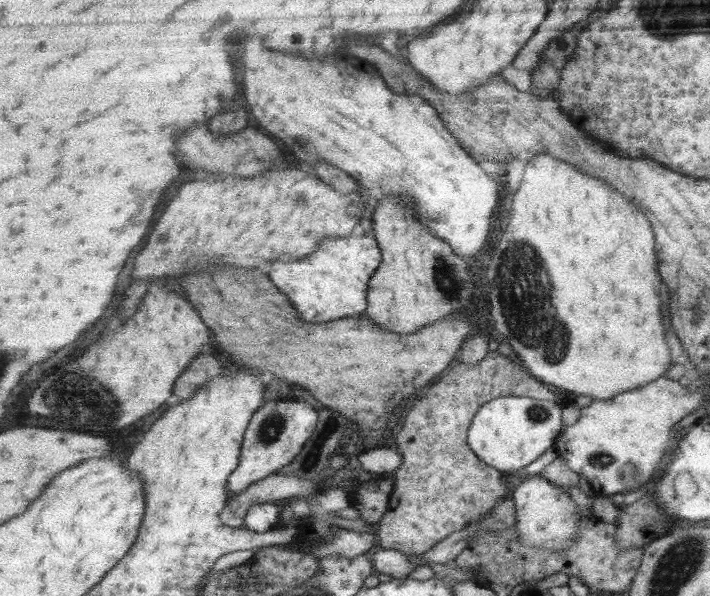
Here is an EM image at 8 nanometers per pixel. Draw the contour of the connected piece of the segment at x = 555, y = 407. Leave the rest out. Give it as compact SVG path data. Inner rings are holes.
M503 396L488 400L483 403L478 411L475 412L473 422L470 423L467 431L467 444L474 451L479 460L489 463L493 468L499 469L499 472L508 472L510 474L520 474L524 466L533 462L540 454L543 454L547 448L552 446L556 436L563 428L561 425L561 406L557 402L548 400L535 400L525 396ZM529 411L540 412L534 419L529 417Z

